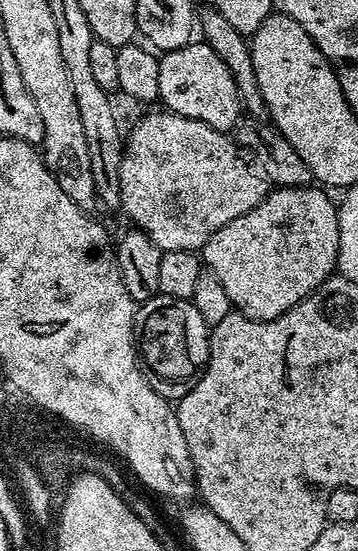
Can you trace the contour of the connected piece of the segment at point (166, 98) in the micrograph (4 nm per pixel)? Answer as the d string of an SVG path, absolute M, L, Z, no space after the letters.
M190 41L184 47L164 51L159 55L159 99L166 110L189 117L193 121L201 121L224 133L230 132L241 119L237 85L234 84L229 67L208 43L202 41Z

